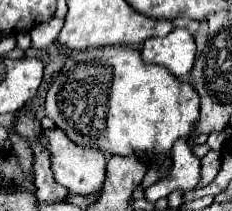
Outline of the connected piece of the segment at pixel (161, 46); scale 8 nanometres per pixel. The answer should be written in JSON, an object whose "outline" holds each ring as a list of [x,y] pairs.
{"outline":[[[181,27],[173,29],[167,37],[147,39],[141,47],[141,59],[151,65],[161,65],[169,73],[181,77],[191,71],[195,61],[193,35]]]}

